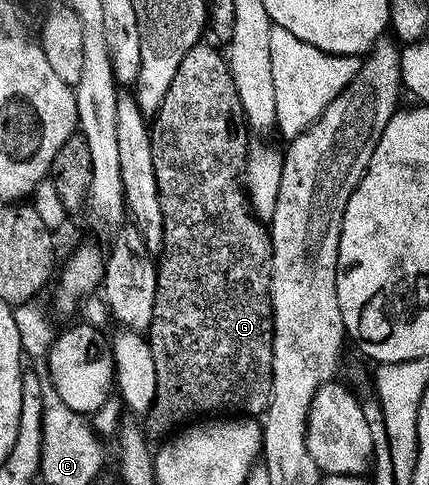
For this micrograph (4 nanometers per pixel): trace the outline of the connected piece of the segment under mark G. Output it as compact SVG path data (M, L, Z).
M201 39L188 51L185 59L181 59L181 67L177 67L177 75L173 75L173 83L169 83L169 91L165 91L165 99L161 103L159 112L154 114L149 125L153 168L156 172L157 191L163 208L164 229L161 256L158 258L155 271L154 321L151 322L149 328L149 342L157 375L156 397L145 414L145 432L147 437L151 439L154 437L166 438L168 435L174 434L180 427L186 426L196 419L206 418L208 415L266 414L267 402L270 401L273 391L271 339L275 328L271 322L271 234L268 226L255 216L245 192L244 182L241 180L247 168L249 156L249 144L247 145L249 126L244 118L241 101L227 66L227 58L220 50L218 53L214 47L216 48L210 40Z

